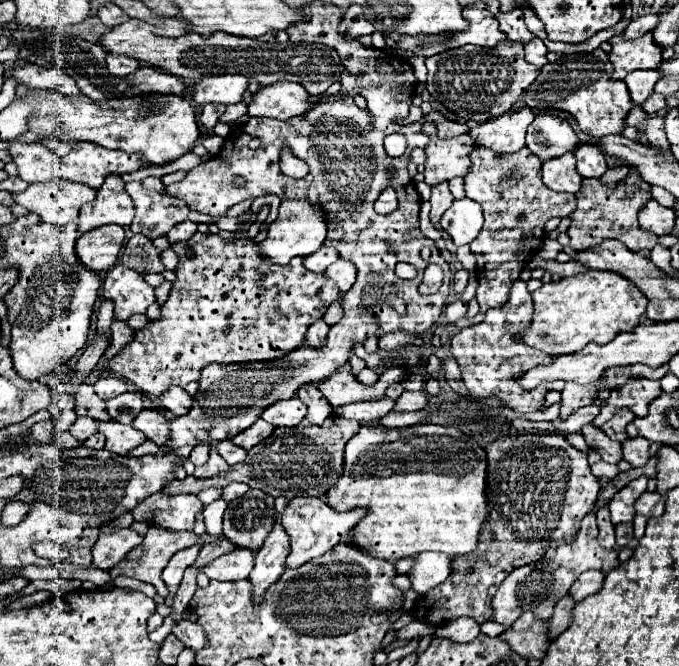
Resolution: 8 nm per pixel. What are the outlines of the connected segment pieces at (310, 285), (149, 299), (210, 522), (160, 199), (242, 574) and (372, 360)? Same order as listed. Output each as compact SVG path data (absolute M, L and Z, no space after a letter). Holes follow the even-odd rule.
M194 232L190 240L170 244L180 258L168 300L160 304L162 318L136 330L132 342L108 362L108 370L130 380L140 392L160 396L172 384L184 388L188 382L198 380L200 370L212 362L274 360L298 348L308 326L338 300L338 284L324 274L306 270L302 256L290 260L286 268L278 268L278 264L258 256L258 246L254 238L226 240L202 232ZM188 246L194 248L194 258L184 256Z
M116 264L104 278L102 296L114 300L114 318L128 320L132 314L146 312L156 302L154 288L148 286L142 276L122 264Z
M220 498L208 506L204 506L204 522L208 534L222 534L222 514L226 510L226 502Z
M160 178L130 182L126 184L126 192L132 196L136 206L136 216L130 224L132 232L156 238L168 234L174 224L180 224L188 218L188 206L182 200L164 194L164 184Z
M234 548L232 552L212 560L208 566L202 568L202 572L212 580L230 582L230 580L248 578L252 568L254 568L254 552L250 548Z
M358 344L358 346L356 346L356 356L364 360L366 362L366 366L372 370L377 370L381 365L381 357L364 352L364 346L362 346L362 344Z

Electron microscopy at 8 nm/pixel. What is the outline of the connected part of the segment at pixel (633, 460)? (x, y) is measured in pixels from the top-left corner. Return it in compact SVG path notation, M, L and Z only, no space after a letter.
M626 438L622 442L622 456L624 460L628 460L632 466L644 466L648 456L648 448L650 442L642 440L642 438Z

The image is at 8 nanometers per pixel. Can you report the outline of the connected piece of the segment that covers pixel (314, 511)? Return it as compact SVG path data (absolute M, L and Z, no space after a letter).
M320 498L290 500L288 508L282 514L278 514L284 530L290 536L290 548L292 548L288 554L288 560L286 560L286 568L298 568L298 566L306 564L308 560L320 558L322 554L332 550L338 542L342 542L352 532L352 528L358 524L358 520L362 520L362 516L366 516L364 512L366 512L366 508L354 508L350 512L334 512L334 508L330 508Z

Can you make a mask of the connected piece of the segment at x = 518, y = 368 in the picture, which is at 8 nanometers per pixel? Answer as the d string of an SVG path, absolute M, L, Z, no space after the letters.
M516 280L514 288L510 288L510 300L502 308L490 308L486 312L484 322L462 328L456 332L450 340L452 356L456 358L462 382L466 384L468 392L476 400L486 398L498 398L504 406L512 408L518 414L528 414L540 410L544 404L546 390L536 388L532 392L524 392L524 388L514 380L514 376L522 376L522 372L538 366L538 364L552 364L554 356L546 356L544 352L538 352L536 348L526 346L516 334L526 330L532 320L532 298L526 288L524 280Z

